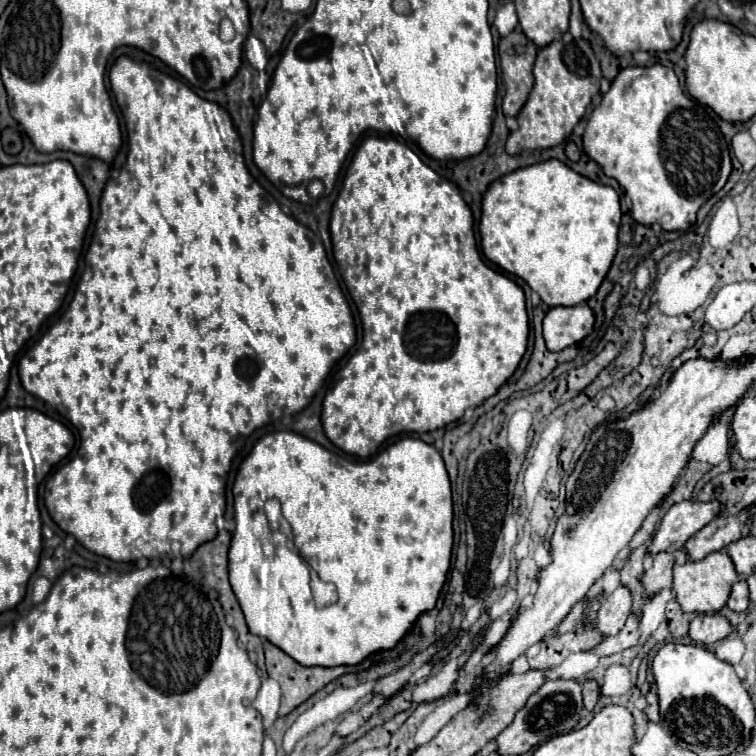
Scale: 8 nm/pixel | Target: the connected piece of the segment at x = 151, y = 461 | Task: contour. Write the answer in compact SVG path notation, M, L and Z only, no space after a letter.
M120 57L112 67L110 85L126 119L128 161L120 171L120 177L108 183L102 193L100 219L84 257L86 267L78 281L72 303L58 319L58 323L54 323L42 335L42 339L24 353L18 363L18 371L24 389L46 401L58 413L62 411L80 433L80 447L76 457L58 469L46 483L44 503L54 523L64 533L74 535L88 551L112 561L136 563L142 557L148 561L162 561L164 557L172 559L178 553L188 559L200 545L212 541L218 535L216 519L224 515L226 509L228 471L232 467L232 459L244 447L246 439L270 421L276 407L288 415L294 415L310 405L334 363L356 343L356 327L320 237L308 227L296 223L292 217L284 215L274 197L252 179L244 165L240 137L226 109L212 101L200 99L182 81L158 73L146 63L138 63L128 57Z

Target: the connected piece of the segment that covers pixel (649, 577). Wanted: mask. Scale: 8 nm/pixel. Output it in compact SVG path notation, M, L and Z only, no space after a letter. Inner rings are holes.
M682 549L676 553L654 555L654 565L652 565L652 569L648 569L644 573L644 579L642 579L642 585L648 593L648 599L652 599L662 589L672 587L672 569L676 563L684 563L684 561L686 561L686 553Z

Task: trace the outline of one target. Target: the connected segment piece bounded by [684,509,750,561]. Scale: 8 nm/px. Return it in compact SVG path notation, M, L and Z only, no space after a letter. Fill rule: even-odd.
M742 509L738 515L726 515L710 521L704 529L686 541L684 551L688 553L688 561L702 561L708 553L722 551L730 543L738 541L742 527L748 523L748 517L748 511Z

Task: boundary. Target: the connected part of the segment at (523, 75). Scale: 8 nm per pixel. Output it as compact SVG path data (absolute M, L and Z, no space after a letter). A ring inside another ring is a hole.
M516 29L514 33L518 35L508 35L506 39L502 39L500 45L500 65L506 85L502 109L504 115L508 117L516 117L520 113L532 91L534 85L532 67L538 55L538 47L532 41L526 41L520 29ZM512 49L520 49L520 51L512 53Z

